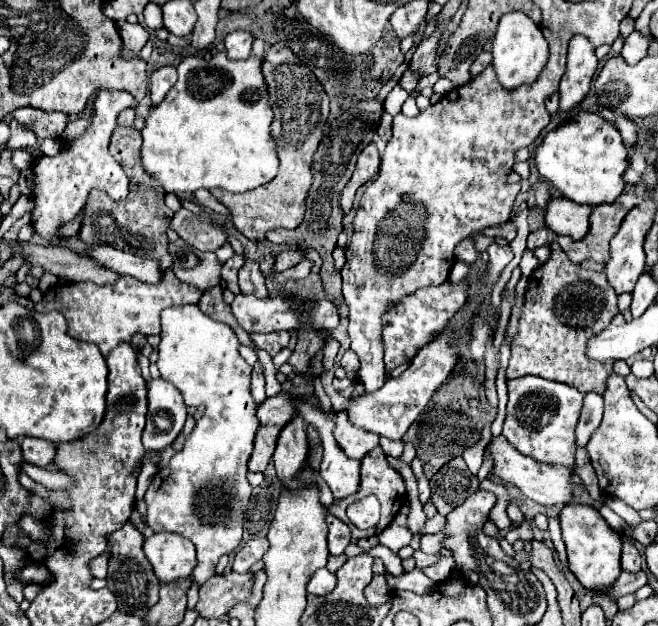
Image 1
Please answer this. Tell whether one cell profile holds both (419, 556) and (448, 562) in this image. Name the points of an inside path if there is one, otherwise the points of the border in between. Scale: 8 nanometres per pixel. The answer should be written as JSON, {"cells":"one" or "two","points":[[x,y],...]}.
{"cells":"two","points":[[423,571],[425,568],[436,564],[439,561],[439,559],[443,557]]}

